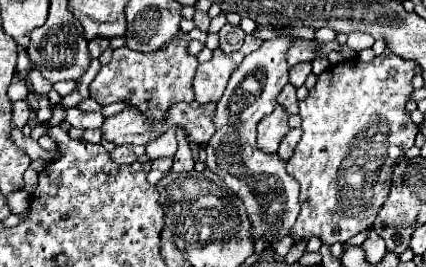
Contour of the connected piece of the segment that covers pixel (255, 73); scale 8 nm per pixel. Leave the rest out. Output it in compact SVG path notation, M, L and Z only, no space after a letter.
M306 26L282 28L280 36L264 42L256 52L248 54L240 68L230 76L228 88L218 102L214 124L216 134L206 146L206 166L218 174L226 186L244 202L252 228L254 240L264 236L268 242L284 238L298 218L298 182L288 176L286 164L280 162L278 154L264 154L256 148L256 124L276 108L276 96L288 84L290 66L286 54L294 40L314 40L314 32Z

